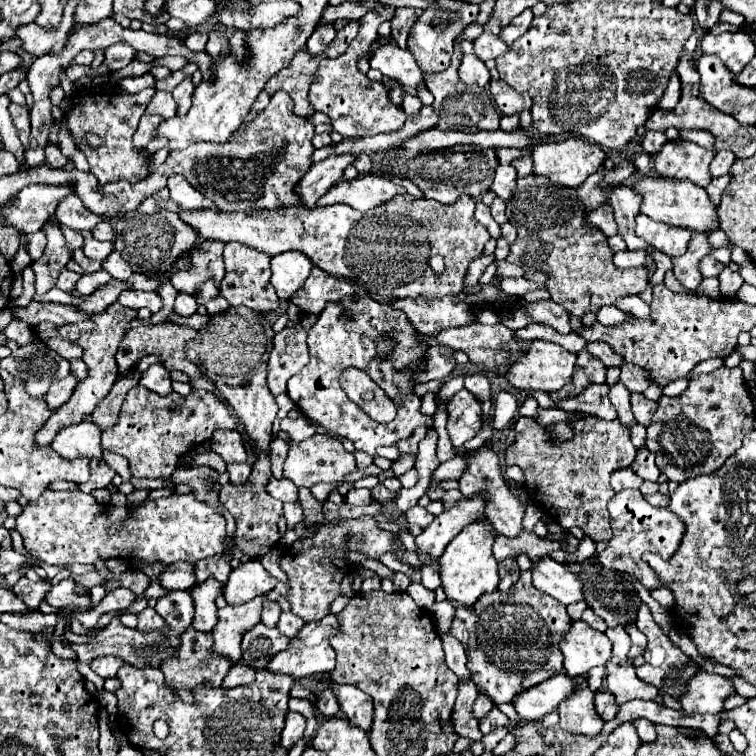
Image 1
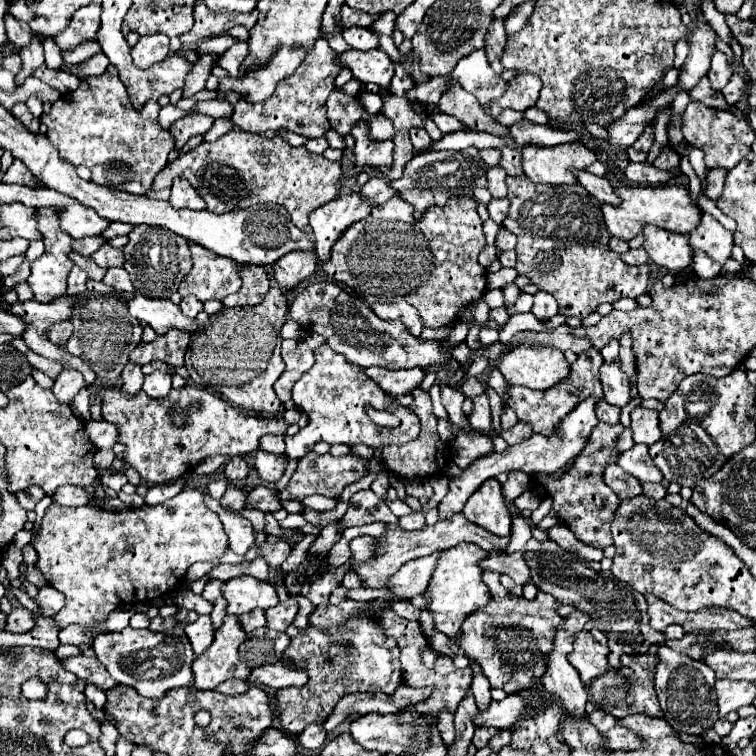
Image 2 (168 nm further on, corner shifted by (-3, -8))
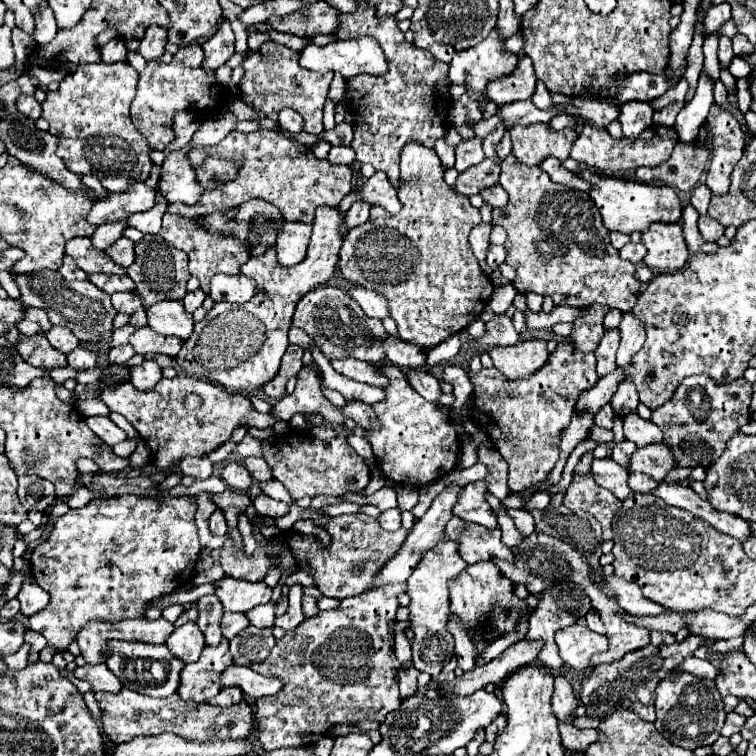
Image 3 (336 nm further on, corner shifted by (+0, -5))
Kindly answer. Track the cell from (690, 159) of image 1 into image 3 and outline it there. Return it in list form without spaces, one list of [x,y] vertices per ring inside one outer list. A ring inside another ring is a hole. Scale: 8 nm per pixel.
[[[584,125],[580,137],[572,145],[570,157],[576,159],[576,161],[580,161],[580,163],[586,163],[586,165],[590,165],[594,169],[600,169],[604,173],[606,171],[614,173],[614,171],[622,171],[622,169],[636,169],[636,167],[642,167],[642,165],[644,167],[658,167],[658,165],[662,165],[662,163],[666,163],[670,159],[670,153],[672,153],[672,149],[674,149],[676,143],[678,143],[678,133],[674,133],[672,127],[652,125],[636,141],[622,139],[620,143],[616,143],[606,133],[606,129]]]

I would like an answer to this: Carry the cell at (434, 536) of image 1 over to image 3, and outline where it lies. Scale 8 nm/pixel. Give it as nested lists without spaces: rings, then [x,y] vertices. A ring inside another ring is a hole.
[[[382,585],[368,589],[366,593],[342,599],[340,607],[322,611],[320,615],[306,619],[294,631],[288,631],[276,641],[264,663],[252,663],[250,667],[262,675],[280,677],[284,687],[270,697],[256,701],[256,739],[266,751],[280,747],[312,745],[330,731],[334,723],[358,723],[364,719],[384,721],[384,717],[398,709],[402,703],[398,691],[398,667],[394,653],[394,623],[398,609],[398,595],[406,593],[404,585]]]

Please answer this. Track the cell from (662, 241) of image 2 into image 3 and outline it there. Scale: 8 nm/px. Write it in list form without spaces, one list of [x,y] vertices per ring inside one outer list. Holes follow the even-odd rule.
[[[678,223],[650,225],[648,231],[642,233],[642,243],[648,249],[644,263],[658,273],[678,271],[690,257],[690,251],[684,243],[682,227]]]

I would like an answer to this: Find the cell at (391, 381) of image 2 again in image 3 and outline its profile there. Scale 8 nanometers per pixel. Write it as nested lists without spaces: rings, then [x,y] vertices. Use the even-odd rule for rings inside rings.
[[[336,359],[336,361],[332,361],[332,367],[352,381],[368,383],[368,385],[382,387],[382,389],[390,383],[390,381],[386,381],[386,375],[380,371],[380,367],[366,365],[364,361],[358,361],[358,359]]]

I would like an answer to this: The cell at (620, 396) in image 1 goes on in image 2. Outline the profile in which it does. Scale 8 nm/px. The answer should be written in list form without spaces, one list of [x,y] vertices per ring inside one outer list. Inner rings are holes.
[[[619,360],[617,362],[603,362],[599,372],[601,372],[605,400],[613,406],[619,406],[619,408],[627,406],[627,402],[629,402],[629,378],[621,370]]]

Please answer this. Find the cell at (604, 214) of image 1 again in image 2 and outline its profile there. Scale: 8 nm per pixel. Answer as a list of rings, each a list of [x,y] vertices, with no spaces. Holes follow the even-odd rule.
[[[621,186],[615,188],[615,194],[619,198],[623,198],[623,202],[619,206],[611,206],[611,204],[601,204],[603,210],[603,218],[607,224],[607,230],[611,236],[619,236],[623,240],[631,240],[635,238],[645,225],[655,224],[655,226],[663,226],[669,232],[679,232],[679,234],[691,234],[693,228],[697,228],[701,212],[697,206],[691,204],[689,200],[689,190],[683,186]]]

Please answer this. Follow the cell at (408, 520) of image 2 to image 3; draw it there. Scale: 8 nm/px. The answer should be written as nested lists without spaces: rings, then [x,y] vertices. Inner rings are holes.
[[[394,507],[394,509],[388,509],[384,511],[380,517],[378,517],[382,529],[386,531],[398,531],[402,527],[402,519],[400,519],[400,509]]]

